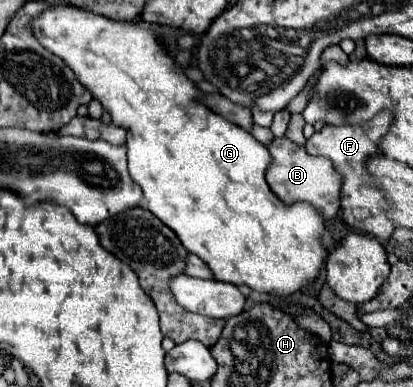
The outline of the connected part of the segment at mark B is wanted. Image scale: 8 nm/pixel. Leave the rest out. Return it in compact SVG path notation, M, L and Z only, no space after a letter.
M276 137L268 149L272 155L272 165L266 173L266 181L274 191L274 195L278 195L278 199L284 205L306 201L318 207L324 213L324 219L332 219L340 209L340 187L342 187L342 175L334 169L332 161L326 157L308 155L304 147L292 143L286 137Z

